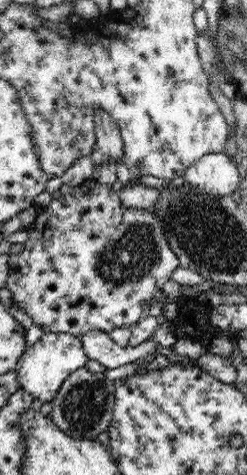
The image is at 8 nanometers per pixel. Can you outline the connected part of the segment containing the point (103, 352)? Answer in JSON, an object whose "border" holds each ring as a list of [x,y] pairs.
{"border":[[[91,330],[80,336],[88,359],[94,359],[109,369],[127,365],[155,353],[157,342],[150,337],[134,348],[121,347],[105,331]]]}

